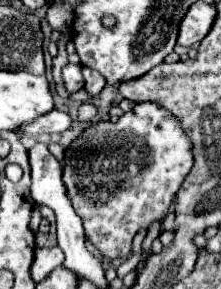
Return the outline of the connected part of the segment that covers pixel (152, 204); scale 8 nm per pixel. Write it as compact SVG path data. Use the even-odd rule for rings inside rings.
M139 103L127 111L117 123L101 121L85 129L67 149L63 161L63 181L73 203L73 209L83 221L85 237L109 259L127 259L131 241L141 227L153 221L163 221L169 205L179 191L183 179L193 167L193 147L175 115L157 103Z

